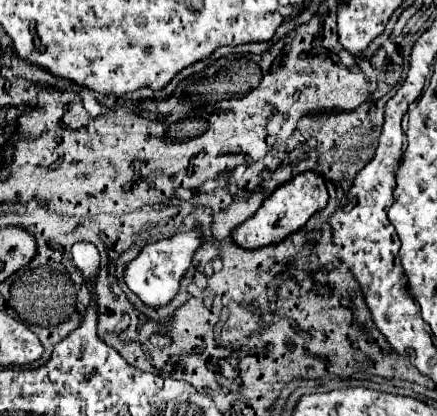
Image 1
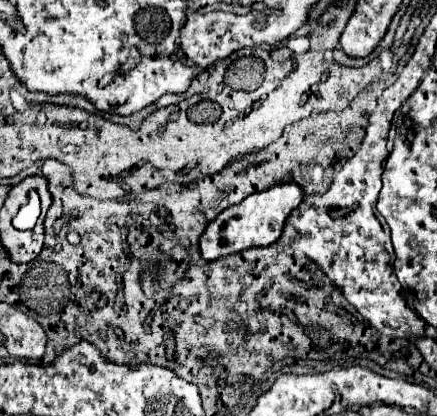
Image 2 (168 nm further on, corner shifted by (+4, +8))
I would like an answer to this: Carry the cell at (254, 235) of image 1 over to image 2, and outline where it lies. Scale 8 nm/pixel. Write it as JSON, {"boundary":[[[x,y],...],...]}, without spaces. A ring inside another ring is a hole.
{"boundary":[[[277,184],[277,188],[267,188],[265,192],[255,192],[253,196],[247,196],[243,202],[223,210],[213,222],[209,222],[205,234],[199,240],[201,256],[205,260],[217,260],[221,256],[235,254],[247,248],[273,244],[281,236],[285,220],[301,202],[303,192],[301,188],[297,188],[297,184]]]}

